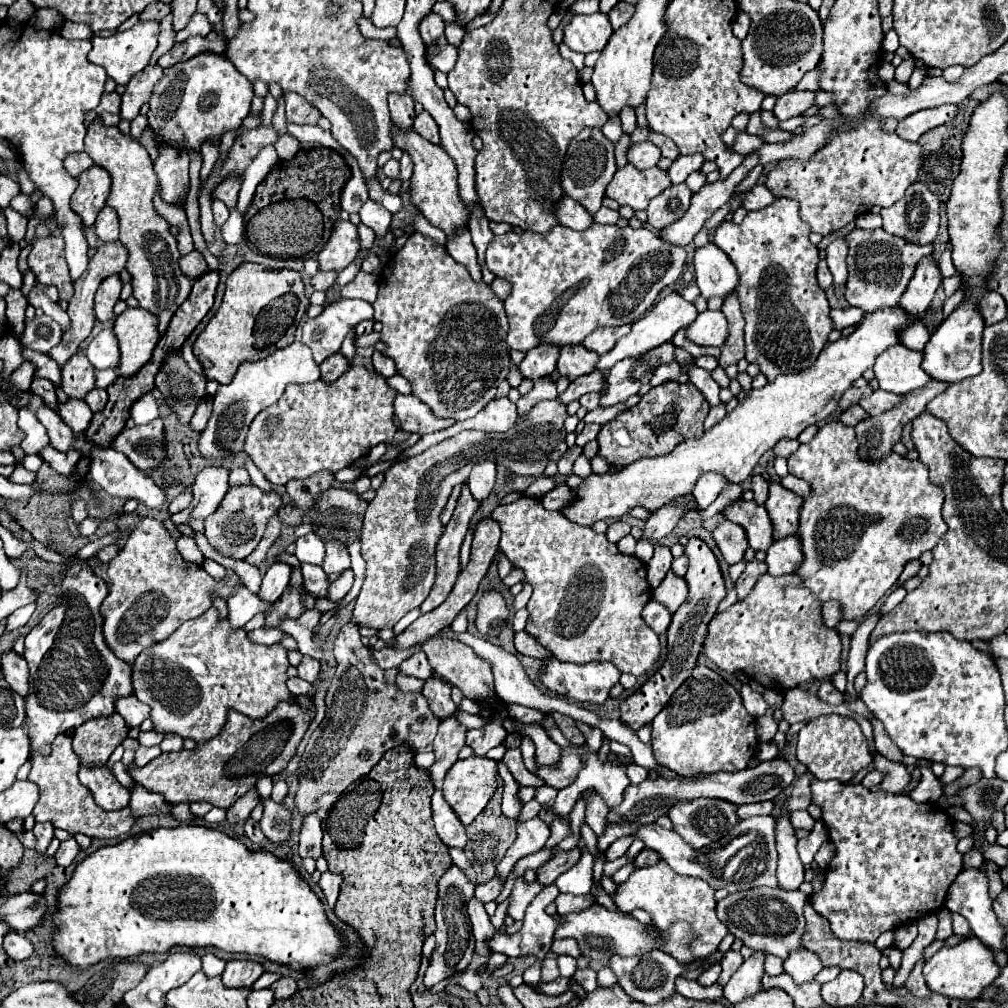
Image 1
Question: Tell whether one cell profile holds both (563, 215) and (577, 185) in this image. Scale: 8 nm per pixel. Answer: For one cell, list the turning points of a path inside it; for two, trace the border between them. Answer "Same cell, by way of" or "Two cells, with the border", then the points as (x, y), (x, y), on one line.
Two cells, with the border (564, 195), (570, 196), (571, 198), (573, 198), (573, 200), (579, 202), (581, 206), (585, 207), (585, 210), (587, 210), (589, 214), (593, 215)

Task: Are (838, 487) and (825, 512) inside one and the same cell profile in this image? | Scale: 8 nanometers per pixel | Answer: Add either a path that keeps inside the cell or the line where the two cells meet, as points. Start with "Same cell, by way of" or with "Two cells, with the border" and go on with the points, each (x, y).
Same cell, by way of (825, 500)

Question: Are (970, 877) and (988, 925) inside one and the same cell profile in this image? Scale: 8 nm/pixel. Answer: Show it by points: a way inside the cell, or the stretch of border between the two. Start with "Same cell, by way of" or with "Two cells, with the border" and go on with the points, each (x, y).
Same cell, by way of (976, 903)

